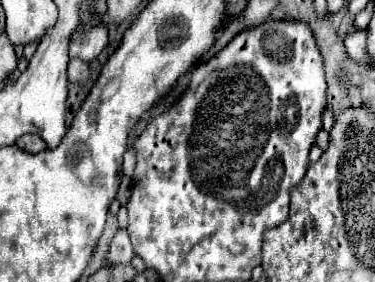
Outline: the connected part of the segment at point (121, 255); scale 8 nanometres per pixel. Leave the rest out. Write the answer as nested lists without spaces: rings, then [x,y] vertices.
[[[120,230],[114,240],[110,242],[110,250],[108,250],[108,258],[112,260],[112,266],[118,266],[118,264],[130,264],[134,252],[132,252],[132,246],[130,246],[130,238],[126,234],[126,230]]]

